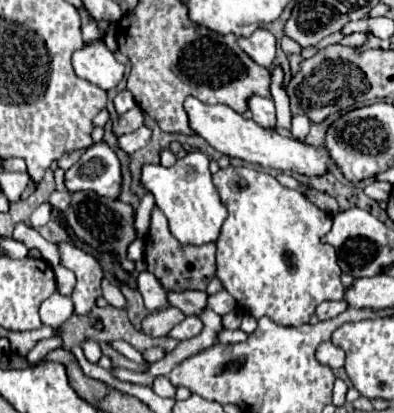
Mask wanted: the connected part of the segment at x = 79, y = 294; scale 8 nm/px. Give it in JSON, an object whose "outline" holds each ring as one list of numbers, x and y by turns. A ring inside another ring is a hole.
{"outline":[[70,242,60,244,60,254,62,254,62,266,72,270,78,278,78,284,72,292,74,310,76,314,88,314,94,308,96,298,102,296,102,288,100,288,102,268,94,256,86,254,84,250,76,248]]}

